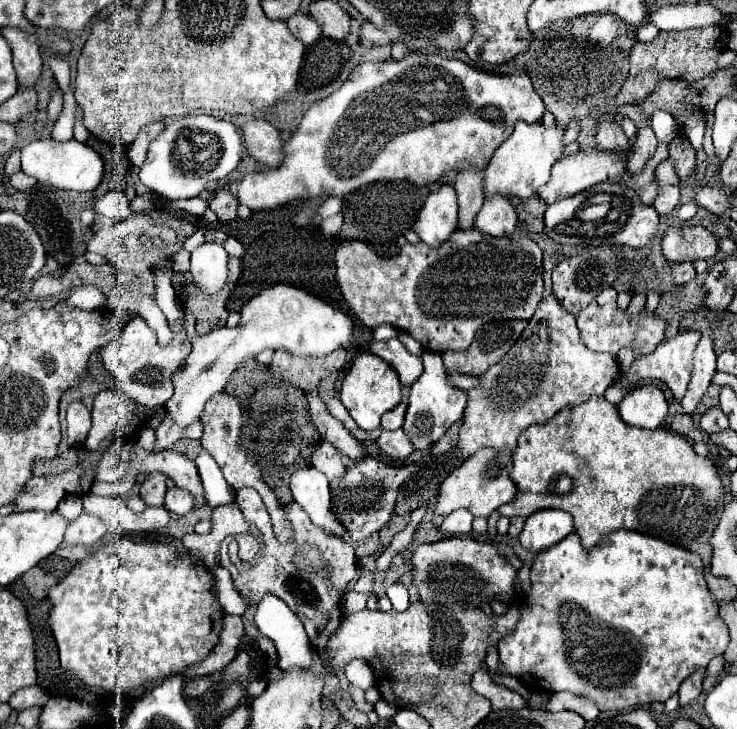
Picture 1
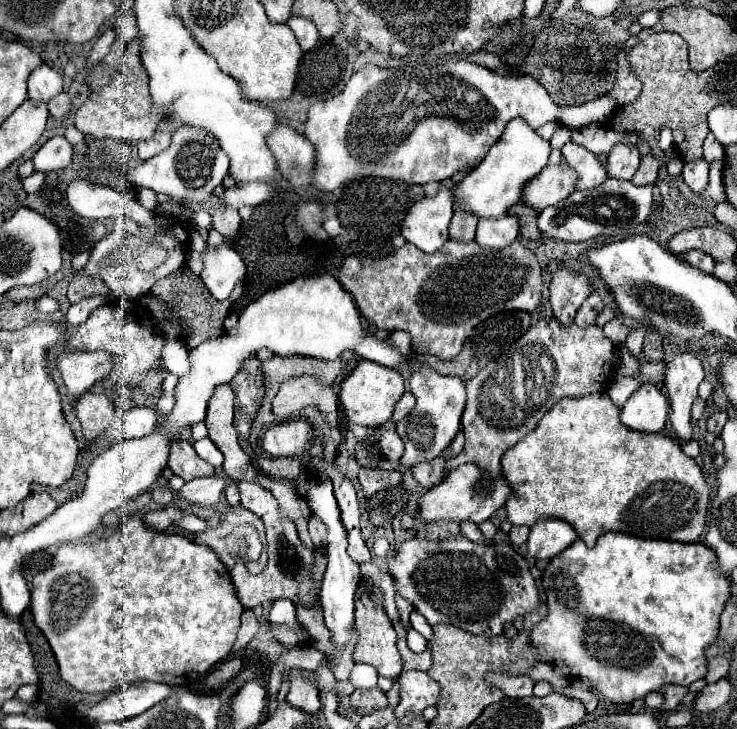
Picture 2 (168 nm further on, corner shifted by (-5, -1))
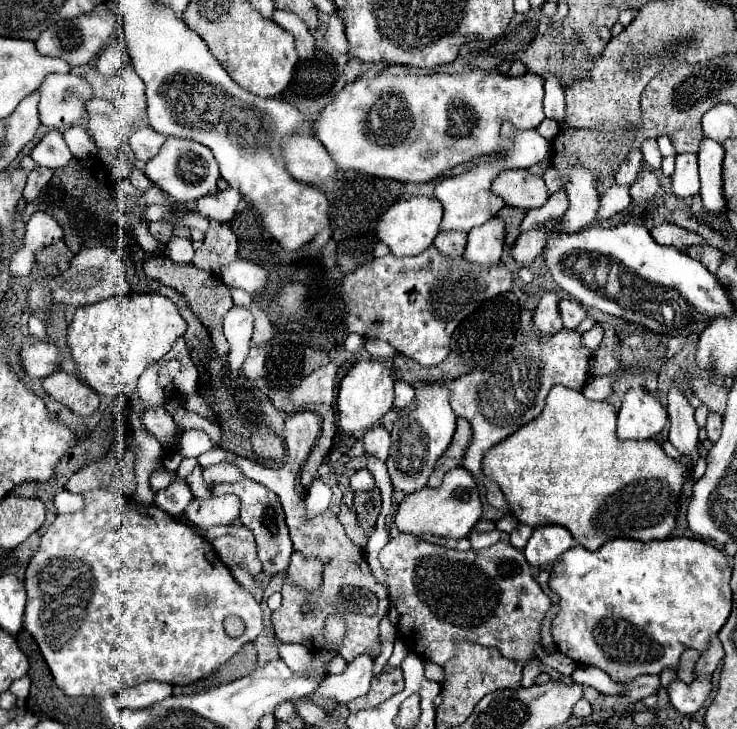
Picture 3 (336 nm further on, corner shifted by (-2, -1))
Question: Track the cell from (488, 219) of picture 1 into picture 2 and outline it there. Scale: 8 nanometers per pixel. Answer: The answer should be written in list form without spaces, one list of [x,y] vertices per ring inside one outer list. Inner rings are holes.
[[[505,213],[497,219],[479,219],[475,241],[485,249],[503,249],[519,237],[519,219]]]

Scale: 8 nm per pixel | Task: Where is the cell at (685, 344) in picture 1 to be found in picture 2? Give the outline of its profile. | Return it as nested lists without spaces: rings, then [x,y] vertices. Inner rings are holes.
[[[683,351],[665,359],[665,387],[671,399],[671,423],[683,441],[691,439],[691,405],[703,377],[705,371],[699,353]]]

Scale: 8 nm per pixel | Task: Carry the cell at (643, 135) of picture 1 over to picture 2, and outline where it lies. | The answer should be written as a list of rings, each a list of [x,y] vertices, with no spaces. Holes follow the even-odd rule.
[[[655,153],[643,155],[641,157],[641,165],[639,165],[637,173],[633,175],[631,183],[639,185],[639,187],[643,187],[643,185],[655,185],[657,175],[659,175],[659,167],[661,167],[661,163],[659,163],[659,157]]]

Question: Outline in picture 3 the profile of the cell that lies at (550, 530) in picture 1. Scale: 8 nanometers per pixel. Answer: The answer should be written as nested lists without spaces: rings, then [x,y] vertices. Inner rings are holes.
[[[542,525],[534,529],[528,545],[524,547],[524,555],[532,567],[540,567],[556,561],[570,547],[574,547],[574,539],[568,529],[560,525]]]

